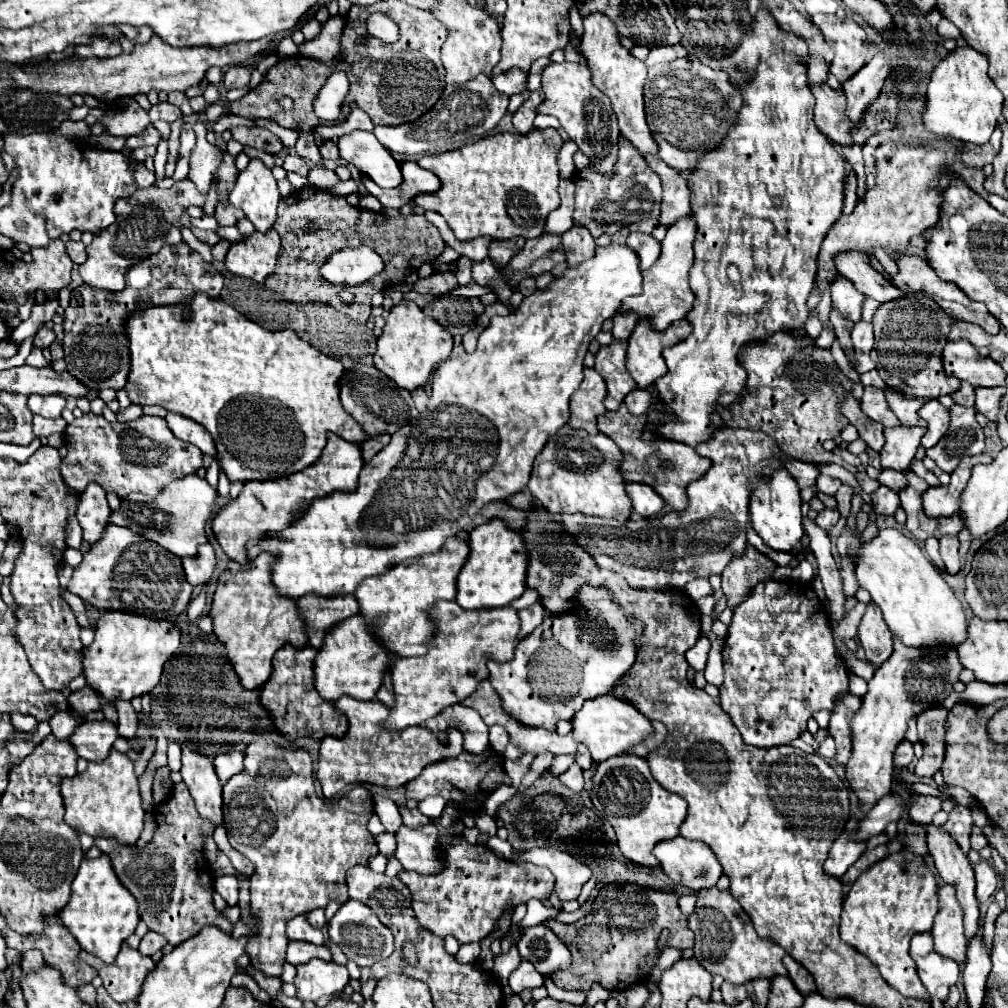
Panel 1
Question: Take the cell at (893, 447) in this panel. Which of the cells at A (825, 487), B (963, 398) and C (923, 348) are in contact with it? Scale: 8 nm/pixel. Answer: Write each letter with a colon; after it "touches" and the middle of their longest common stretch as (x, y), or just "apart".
A: apart
B: apart
C: apart

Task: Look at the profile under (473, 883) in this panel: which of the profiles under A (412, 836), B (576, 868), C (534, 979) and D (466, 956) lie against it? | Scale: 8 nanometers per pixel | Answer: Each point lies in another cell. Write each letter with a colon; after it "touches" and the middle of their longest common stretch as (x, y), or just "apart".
A: touches (442, 854)
B: touches (543, 867)
C: apart
D: touches (470, 943)

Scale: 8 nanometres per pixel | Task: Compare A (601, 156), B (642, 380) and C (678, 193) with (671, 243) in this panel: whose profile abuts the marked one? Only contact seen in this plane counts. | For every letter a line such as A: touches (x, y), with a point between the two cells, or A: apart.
A: apart
B: touches (651, 327)
C: touches (678, 221)

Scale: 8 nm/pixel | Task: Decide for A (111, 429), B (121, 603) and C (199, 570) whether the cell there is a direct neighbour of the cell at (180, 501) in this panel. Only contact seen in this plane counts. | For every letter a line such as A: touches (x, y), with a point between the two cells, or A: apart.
A: touches (161, 490)
B: touches (146, 539)
C: touches (195, 552)

